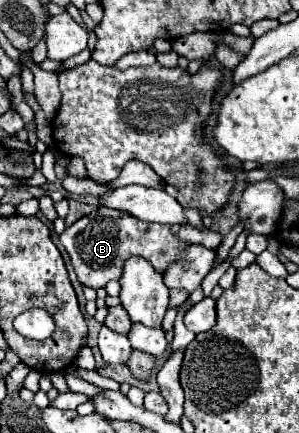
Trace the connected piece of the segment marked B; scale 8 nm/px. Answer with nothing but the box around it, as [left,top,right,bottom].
[61,211,183,289]

